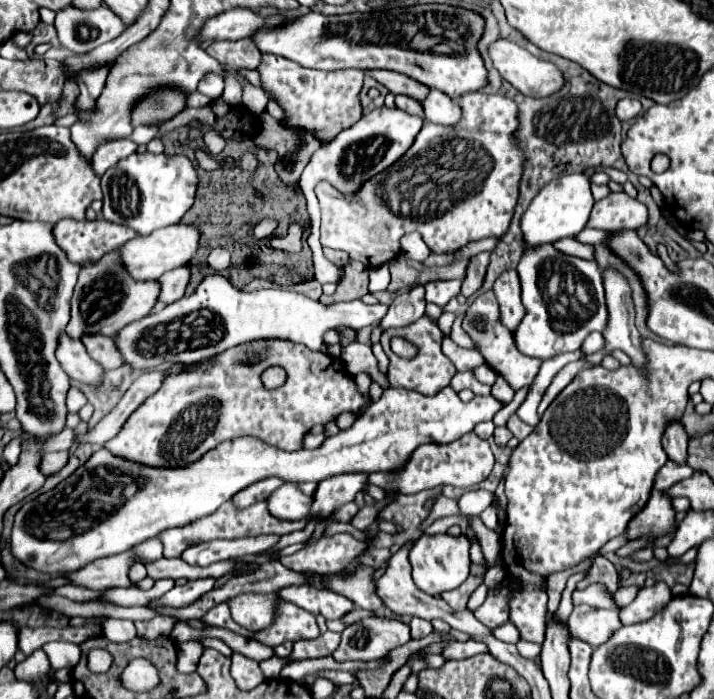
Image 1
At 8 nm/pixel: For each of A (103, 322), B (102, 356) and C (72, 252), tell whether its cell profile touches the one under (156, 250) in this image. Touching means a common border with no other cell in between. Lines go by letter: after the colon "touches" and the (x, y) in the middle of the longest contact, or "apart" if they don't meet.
A: touches (129, 273)
B: apart
C: touches (126, 243)

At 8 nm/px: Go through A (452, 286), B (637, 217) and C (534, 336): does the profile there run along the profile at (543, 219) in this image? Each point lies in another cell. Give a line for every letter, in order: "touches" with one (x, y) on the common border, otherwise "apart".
A: apart
B: touches (590, 213)
C: touches (540, 245)

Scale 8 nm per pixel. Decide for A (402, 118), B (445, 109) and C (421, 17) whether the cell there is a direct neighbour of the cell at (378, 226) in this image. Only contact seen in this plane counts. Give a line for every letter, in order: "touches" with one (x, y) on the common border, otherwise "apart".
A: touches (375, 174)
B: touches (448, 126)
C: touches (466, 93)

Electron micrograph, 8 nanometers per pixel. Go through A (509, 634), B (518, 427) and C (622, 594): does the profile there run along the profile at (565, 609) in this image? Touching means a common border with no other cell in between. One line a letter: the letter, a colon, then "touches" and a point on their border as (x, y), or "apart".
A: apart
B: apart
C: apart

